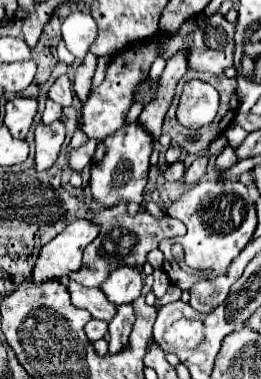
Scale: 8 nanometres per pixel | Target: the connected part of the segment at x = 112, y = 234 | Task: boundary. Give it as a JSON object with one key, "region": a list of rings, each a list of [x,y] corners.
{"region":[[[122,211],[112,217],[106,217],[104,221],[102,221],[102,217],[98,217],[98,221],[100,221],[100,235],[84,249],[82,267],[68,275],[70,279],[78,281],[84,287],[100,287],[100,283],[106,279],[106,275],[120,265],[130,265],[130,267],[144,265],[148,251],[156,249],[162,239],[186,233],[186,227],[182,221],[178,221],[170,215],[156,219],[148,211],[138,211],[134,217],[128,215],[126,211]]]}

